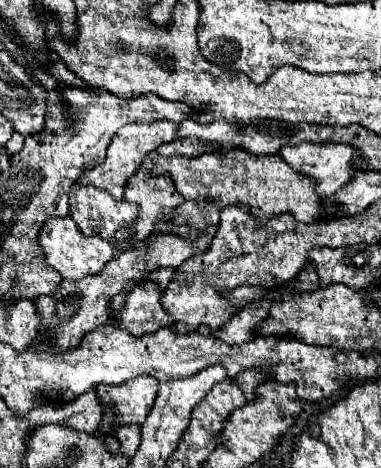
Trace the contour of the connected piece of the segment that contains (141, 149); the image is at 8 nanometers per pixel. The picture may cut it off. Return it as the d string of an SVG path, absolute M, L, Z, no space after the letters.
M160 119L154 123L128 123L122 129L118 129L112 137L112 143L108 147L108 155L106 155L106 163L104 165L96 165L93 169L88 170L86 175L82 177L82 183L86 185L98 185L100 189L106 189L112 197L116 199L124 199L124 185L128 181L128 177L132 177L138 169L138 165L142 163L142 159L152 153L154 149L158 149L160 145L178 139L178 129L180 125L168 119Z

